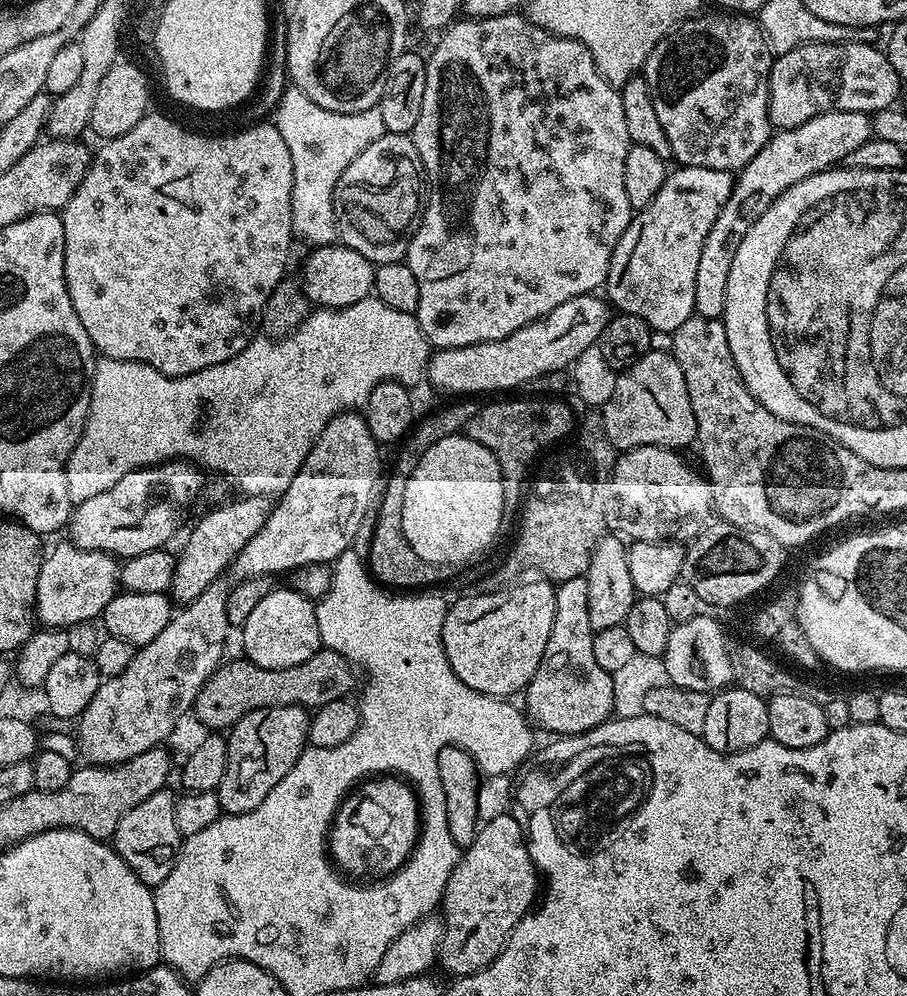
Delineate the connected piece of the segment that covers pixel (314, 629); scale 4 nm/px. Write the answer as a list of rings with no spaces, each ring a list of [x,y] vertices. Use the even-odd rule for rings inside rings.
[[[291,586],[276,588],[273,592],[272,589],[265,591],[258,606],[254,606],[254,610],[250,610],[242,627],[245,632],[244,656],[250,663],[262,666],[266,670],[282,670],[286,666],[298,666],[298,662],[306,662],[306,658],[319,652],[322,647],[316,617],[316,604]]]

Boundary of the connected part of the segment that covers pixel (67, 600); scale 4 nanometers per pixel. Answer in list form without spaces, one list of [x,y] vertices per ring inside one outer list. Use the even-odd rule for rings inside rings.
[[[71,542],[63,543],[40,561],[34,612],[48,630],[72,630],[75,624],[84,624],[95,616],[97,619],[116,595],[120,583],[117,557],[82,550]]]

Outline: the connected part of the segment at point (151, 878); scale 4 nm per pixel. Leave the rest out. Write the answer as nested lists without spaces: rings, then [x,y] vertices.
[[[161,790],[150,794],[142,802],[138,802],[118,822],[116,833],[112,835],[110,844],[116,849],[116,853],[125,860],[130,868],[141,879],[141,882],[149,886],[161,884],[174,870],[176,853],[182,843],[182,837],[178,825],[174,823],[174,806],[176,796]]]

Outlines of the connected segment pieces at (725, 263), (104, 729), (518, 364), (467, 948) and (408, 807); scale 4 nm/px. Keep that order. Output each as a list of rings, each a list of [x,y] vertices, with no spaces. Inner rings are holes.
[[[827,112],[810,118],[810,122],[802,122],[802,126],[794,126],[777,131],[746,162],[746,166],[735,173],[730,190],[730,198],[726,198],[726,206],[718,210],[718,218],[714,218],[714,226],[710,226],[710,234],[706,234],[706,242],[702,242],[702,254],[698,258],[698,275],[694,278],[695,315],[702,318],[721,319],[726,306],[726,282],[730,278],[730,266],[734,263],[734,254],[738,254],[738,242],[766,214],[766,210],[794,182],[802,182],[802,178],[810,178],[816,172],[825,172],[827,168],[840,166],[847,161],[858,146],[873,139],[872,121],[866,112]]]
[[[359,411],[340,412],[322,429],[315,446],[309,450],[302,466],[297,470],[296,477],[273,503],[272,512],[262,529],[254,534],[254,538],[229,564],[229,577],[220,576],[194,602],[179,609],[166,629],[162,630],[153,642],[141,645],[133,653],[130,666],[126,667],[122,674],[107,677],[101,683],[98,694],[90,698],[90,706],[86,706],[86,710],[78,717],[80,752],[88,759],[85,761],[89,765],[122,764],[167,741],[176,720],[195,705],[198,690],[223,661],[224,637],[226,630],[231,626],[228,621],[228,600],[234,587],[233,581],[243,583],[246,580],[260,580],[270,574],[286,574],[310,564],[330,564],[351,549],[357,527],[366,509],[373,507],[374,497],[381,483],[380,452],[381,445],[376,443],[374,434],[370,434],[370,426]],[[230,577],[233,579],[231,582],[228,580]]]
[[[589,294],[587,296],[575,296],[570,298],[570,302],[562,302],[562,306],[558,306],[554,310],[550,310],[548,316],[544,316],[540,320],[535,320],[530,322],[526,326],[522,326],[522,330],[514,330],[514,334],[510,334],[506,338],[501,340],[495,340],[494,342],[482,342],[481,344],[475,344],[474,346],[462,346],[461,348],[442,348],[436,351],[433,351],[428,357],[428,371],[426,373],[427,383],[432,383],[434,387],[441,388],[444,392],[464,392],[460,394],[472,394],[468,392],[500,392],[496,394],[504,394],[507,388],[516,388],[519,386],[526,386],[534,378],[538,378],[542,374],[547,372],[559,372],[561,370],[567,369],[569,366],[572,366],[576,363],[576,360],[580,355],[588,348],[593,347],[599,341],[602,330],[607,326],[610,319],[610,308],[603,299],[599,300],[599,295]]]
[[[507,814],[480,824],[476,839],[461,851],[460,860],[450,874],[450,882],[446,882],[442,901],[444,937],[438,964],[449,972],[449,977],[469,976],[494,962],[516,923],[537,899],[538,873],[528,853],[526,828],[524,832],[513,816]]]
[[[381,774],[356,785],[340,803],[334,814],[332,827],[328,830],[328,855],[331,863],[345,877],[372,876],[368,878],[387,878],[412,855],[416,837],[420,835],[420,806],[411,784],[392,774]]]

